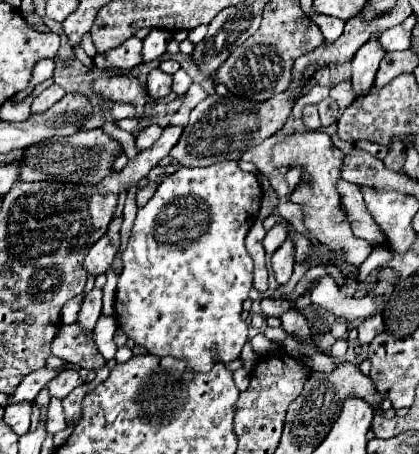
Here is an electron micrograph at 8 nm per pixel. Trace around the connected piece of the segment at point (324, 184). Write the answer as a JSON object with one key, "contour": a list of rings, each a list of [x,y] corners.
{"contour":[[[303,132],[289,136],[287,142],[281,142],[273,148],[273,162],[281,166],[299,166],[303,168],[303,176],[309,176],[311,182],[301,182],[291,194],[291,202],[301,204],[305,210],[305,226],[311,234],[319,238],[323,246],[329,250],[341,250],[345,254],[345,262],[351,266],[361,266],[371,254],[373,246],[365,240],[353,236],[349,220],[341,214],[341,196],[337,194],[337,178],[341,178],[341,158],[345,154],[333,146],[331,138],[325,132]]]}

